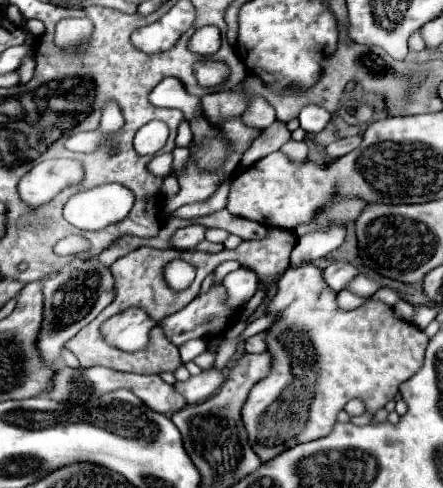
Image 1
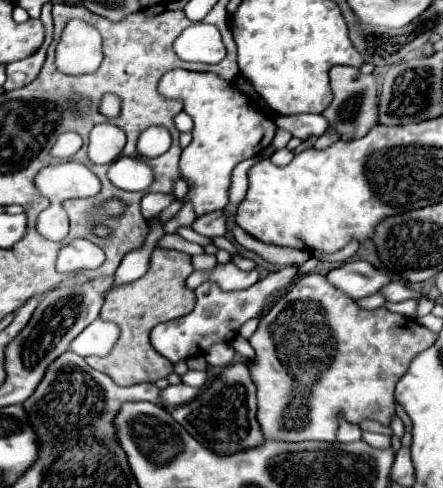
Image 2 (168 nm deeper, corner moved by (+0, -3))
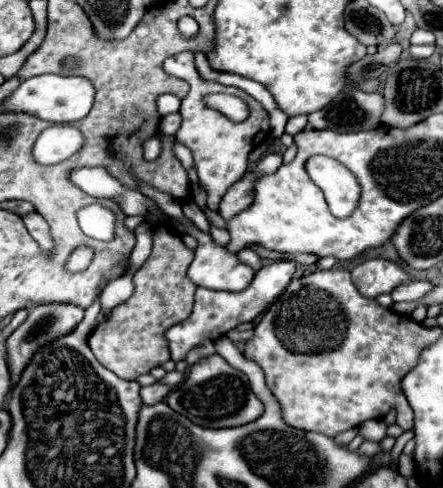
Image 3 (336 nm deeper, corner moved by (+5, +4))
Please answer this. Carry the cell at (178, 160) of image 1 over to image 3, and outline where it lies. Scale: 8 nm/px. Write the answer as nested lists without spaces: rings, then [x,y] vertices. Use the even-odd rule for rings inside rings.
[[[179,112],[169,114],[169,116],[163,116],[163,120],[161,120],[161,132],[163,132],[163,134],[175,136],[179,126],[181,126],[181,114],[179,114]]]

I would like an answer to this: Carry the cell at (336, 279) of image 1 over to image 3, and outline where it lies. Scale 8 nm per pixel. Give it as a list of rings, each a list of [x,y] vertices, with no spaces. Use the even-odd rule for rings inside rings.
[[[371,258],[357,264],[351,270],[351,278],[365,298],[375,298],[385,292],[389,294],[395,286],[411,280],[411,276],[401,266],[383,258]]]

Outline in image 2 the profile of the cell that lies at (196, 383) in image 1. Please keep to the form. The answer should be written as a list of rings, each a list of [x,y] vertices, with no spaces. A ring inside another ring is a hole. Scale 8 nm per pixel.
[[[178,383],[178,385],[168,385],[166,389],[162,389],[160,399],[162,399],[164,407],[176,407],[176,405],[190,403],[198,393],[200,393],[200,389],[188,387],[184,383]]]

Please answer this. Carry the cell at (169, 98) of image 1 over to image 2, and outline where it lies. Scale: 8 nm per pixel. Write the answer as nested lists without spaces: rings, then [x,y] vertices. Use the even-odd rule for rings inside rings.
[[[172,69],[160,79],[158,91],[168,99],[184,101],[184,111],[194,119],[194,143],[190,143],[180,157],[182,177],[194,183],[184,201],[194,203],[198,217],[224,209],[228,205],[232,169],[240,161],[262,153],[272,143],[276,123],[236,85],[226,79],[222,81],[222,77],[214,73]]]

